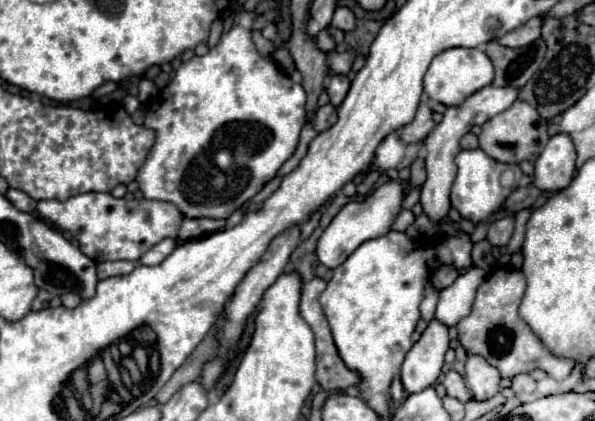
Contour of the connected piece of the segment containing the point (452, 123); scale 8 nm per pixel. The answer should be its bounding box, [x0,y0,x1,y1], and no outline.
[421,86,519,220]

